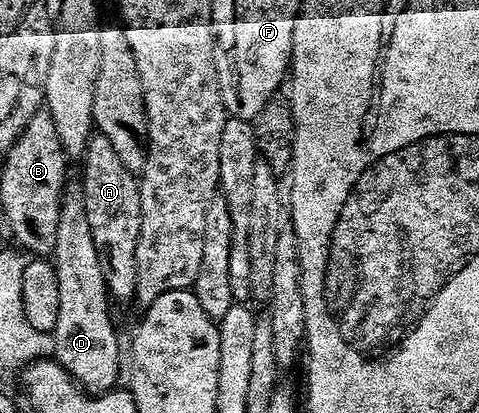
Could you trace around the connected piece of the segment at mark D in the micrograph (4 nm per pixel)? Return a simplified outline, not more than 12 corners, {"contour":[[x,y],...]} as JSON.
{"contour":[[66,182],[51,262],[57,364],[90,393],[118,386],[121,343],[85,189]]}

